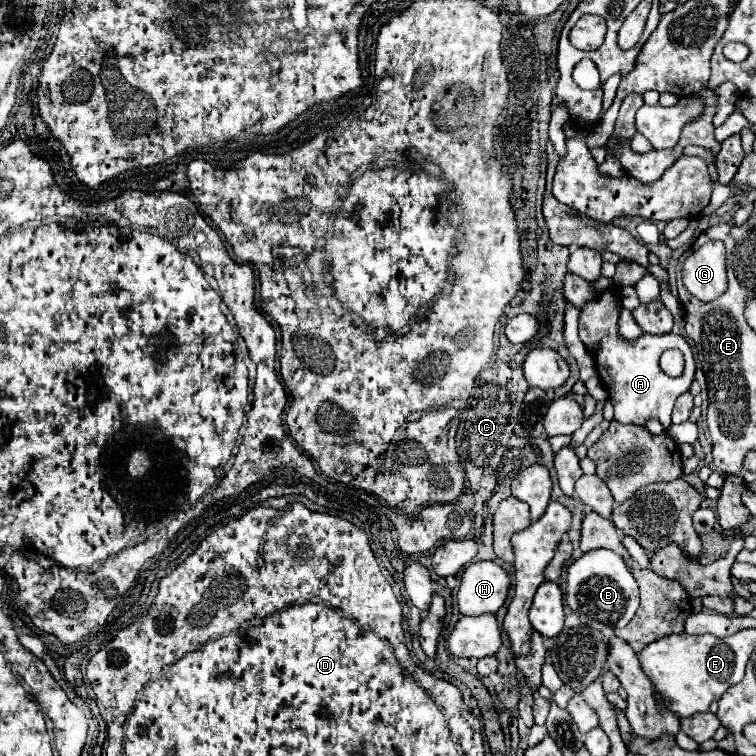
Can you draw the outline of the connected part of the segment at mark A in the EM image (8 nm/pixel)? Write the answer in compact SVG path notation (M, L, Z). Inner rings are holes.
M611 287L601 293L601 297L595 303L587 303L581 309L579 315L579 337L595 353L595 365L597 375L607 385L609 401L615 409L615 421L619 423L633 423L645 427L649 419L661 421L661 425L667 429L671 425L671 411L675 405L675 399L689 391L693 379L695 379L695 361L691 347L685 337L677 333L669 335L641 335L635 341L625 341L619 337L617 331L617 319L621 313L621 295L619 289ZM667 349L679 349L685 357L685 371L681 377L669 377L659 367L659 357Z

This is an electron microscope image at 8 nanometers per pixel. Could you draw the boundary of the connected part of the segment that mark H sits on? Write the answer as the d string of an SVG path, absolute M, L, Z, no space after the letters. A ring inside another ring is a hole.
M493 561L471 563L461 575L459 611L461 615L497 613L505 605L509 589L511 579L501 565Z

